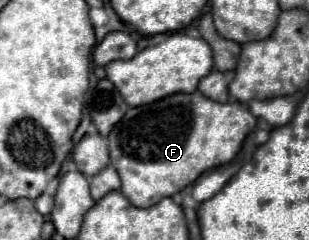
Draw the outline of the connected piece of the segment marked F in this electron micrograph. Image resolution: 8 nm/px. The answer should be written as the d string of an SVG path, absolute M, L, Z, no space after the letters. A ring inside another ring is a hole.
M174 93L150 105L130 107L124 119L114 125L108 135L110 143L110 163L118 169L122 179L122 193L128 201L136 207L152 207L160 199L170 197L184 187L192 185L202 173L220 167L236 157L240 151L246 135L256 127L254 115L248 111L248 105L232 101L232 103L218 103L202 97L202 93Z

